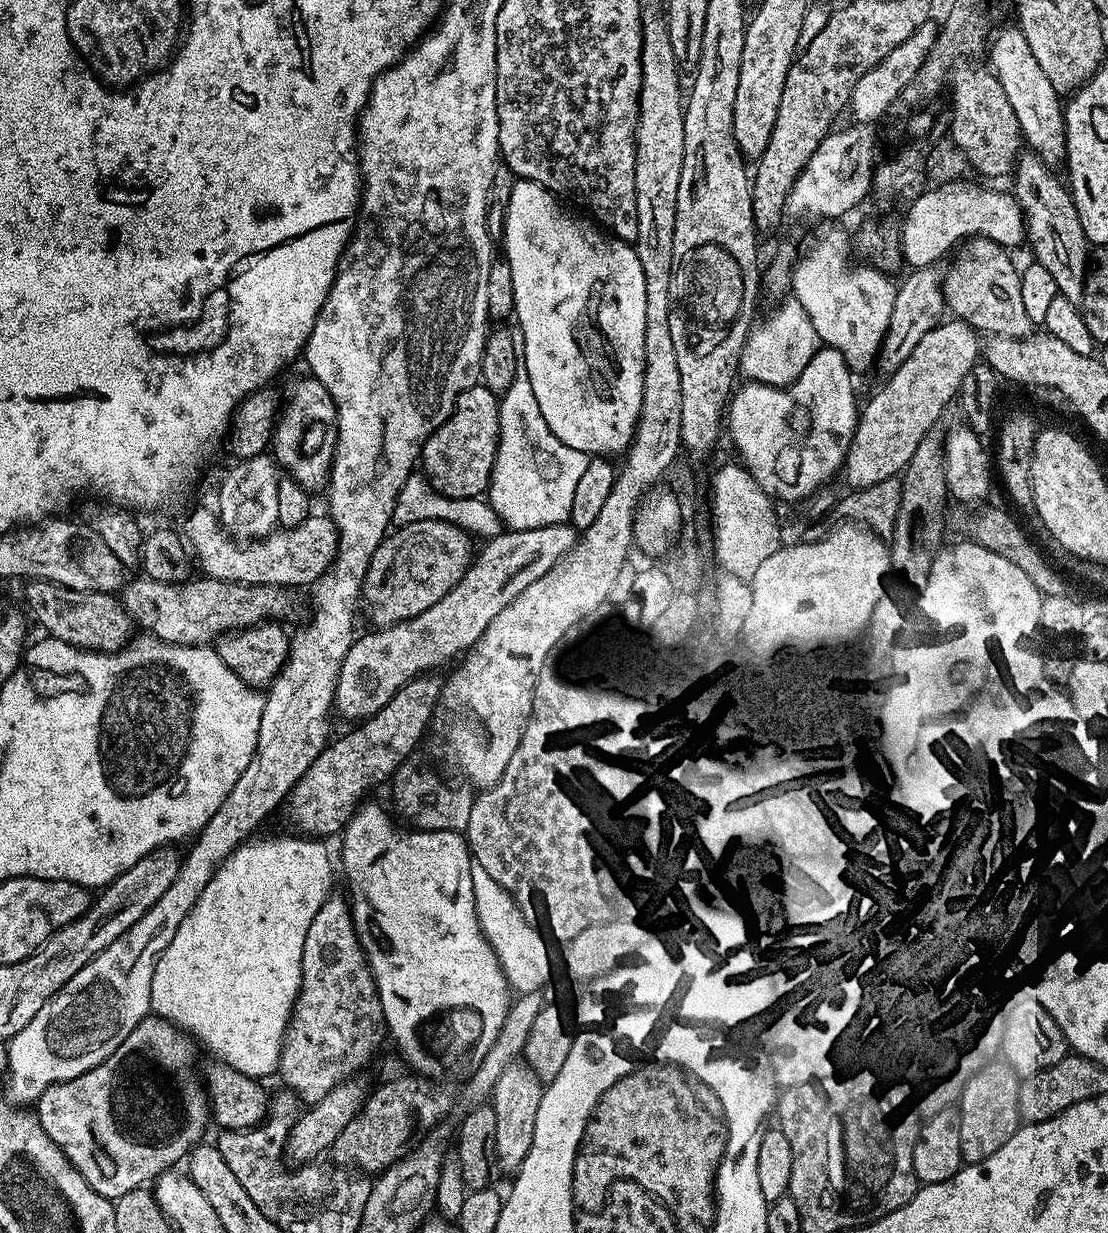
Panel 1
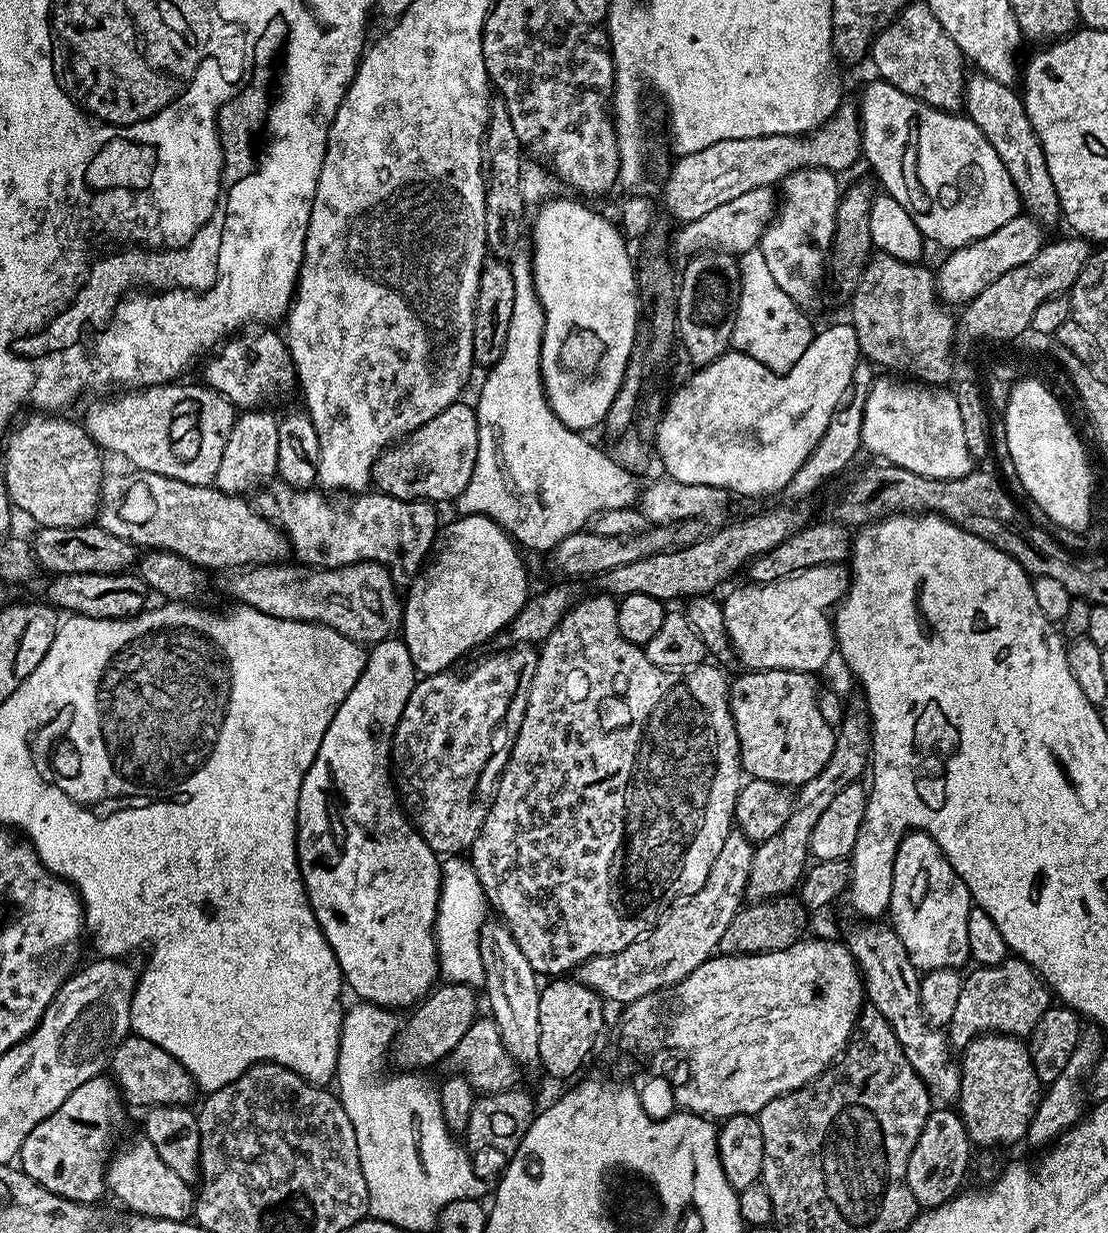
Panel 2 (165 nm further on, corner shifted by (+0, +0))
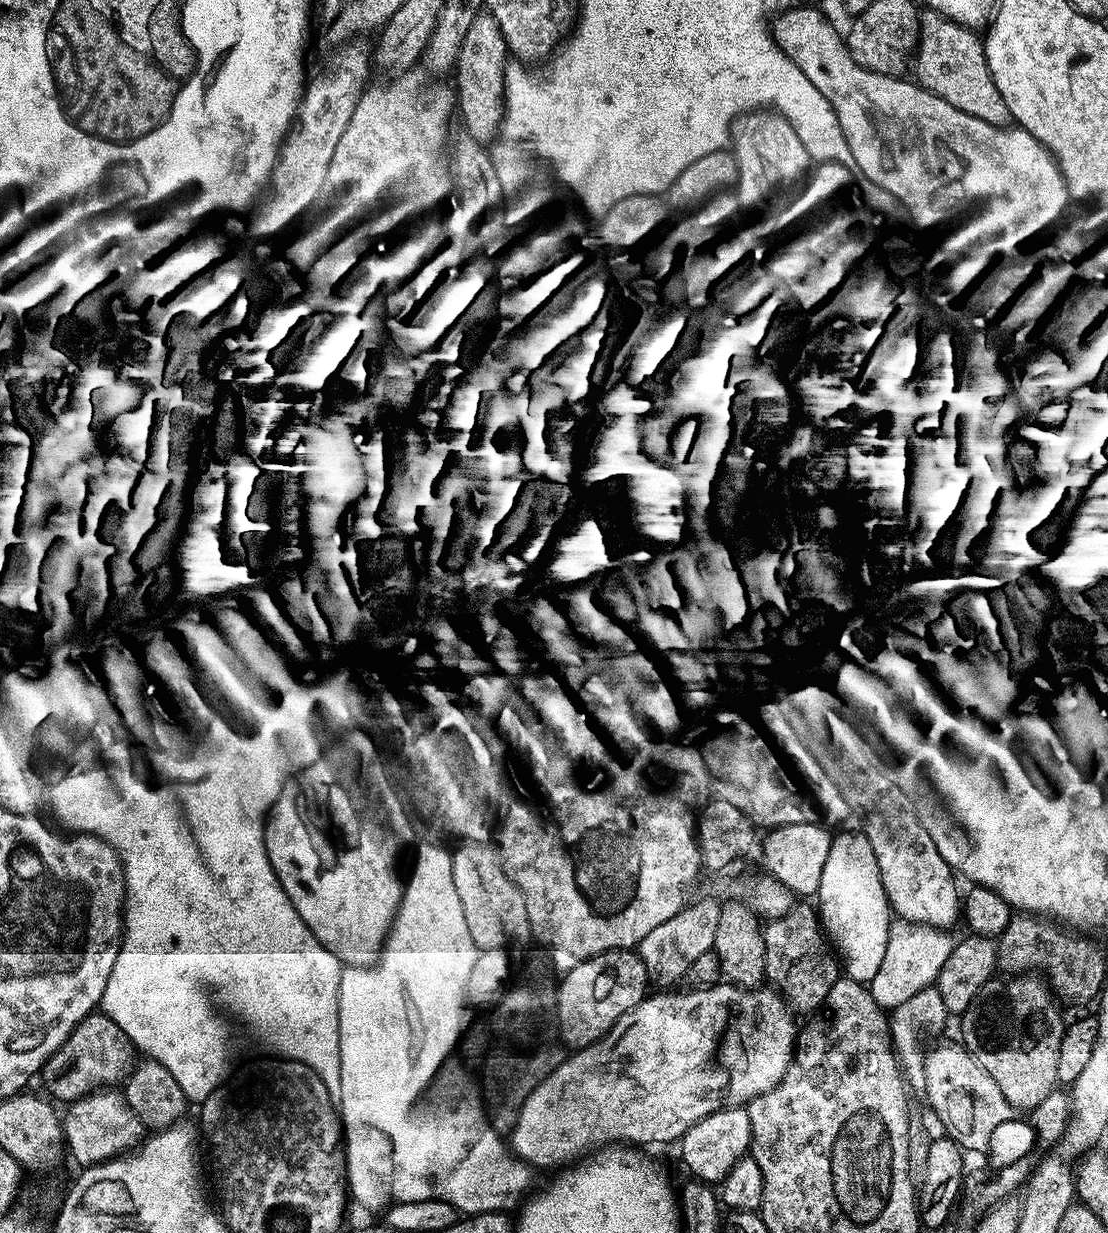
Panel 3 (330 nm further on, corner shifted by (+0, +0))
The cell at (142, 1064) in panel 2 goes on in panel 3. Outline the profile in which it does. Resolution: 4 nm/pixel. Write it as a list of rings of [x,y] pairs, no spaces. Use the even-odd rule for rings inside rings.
[[[93,1014],[76,1025],[66,1042],[62,1042],[58,1051],[45,1062],[42,1069],[45,1088],[43,1091],[53,1101],[71,1102],[81,1100],[83,1096],[89,1096],[92,1092],[112,1090],[123,1085],[137,1060],[136,1049],[133,1048],[130,1038],[122,1034],[120,1027],[106,1015]]]

